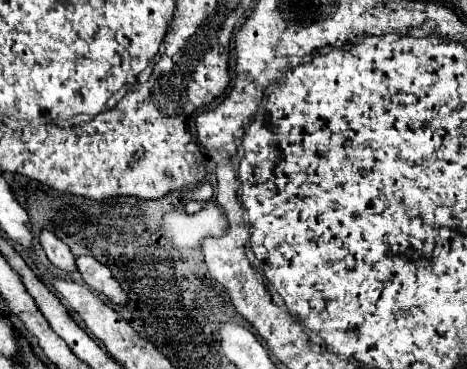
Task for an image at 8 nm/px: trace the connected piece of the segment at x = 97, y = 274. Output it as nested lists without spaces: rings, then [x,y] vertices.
[[[79,256],[77,258],[77,268],[79,268],[79,274],[85,280],[85,284],[89,288],[105,294],[113,304],[125,306],[125,302],[129,302],[125,290],[121,290],[119,282],[111,276],[111,270],[105,264],[97,262],[91,256]]]

